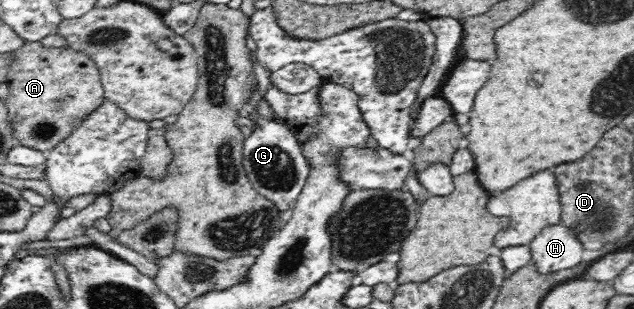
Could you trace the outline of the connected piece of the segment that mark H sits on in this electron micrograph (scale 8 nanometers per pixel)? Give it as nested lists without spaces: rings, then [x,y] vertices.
[[[561,222],[559,224],[545,227],[529,244],[531,249],[531,260],[528,265],[535,266],[538,274],[547,274],[551,271],[557,272],[565,269],[573,268],[581,262],[583,256],[583,245],[579,243],[579,237],[573,229],[563,227]]]

